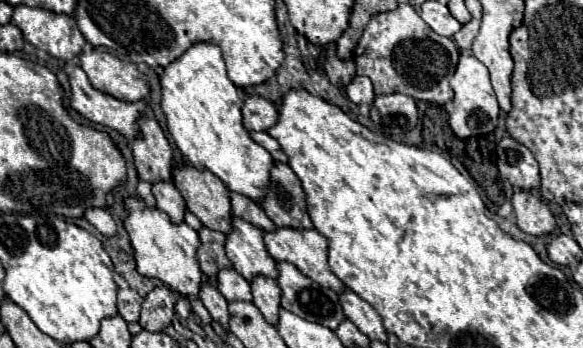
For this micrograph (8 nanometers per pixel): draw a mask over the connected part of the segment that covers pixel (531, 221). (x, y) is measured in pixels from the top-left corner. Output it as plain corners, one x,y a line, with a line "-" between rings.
516,190
512,196
512,206
514,206
516,220
518,220
518,228
522,232
542,236
554,230
556,224
554,224
554,216
550,208
532,192

